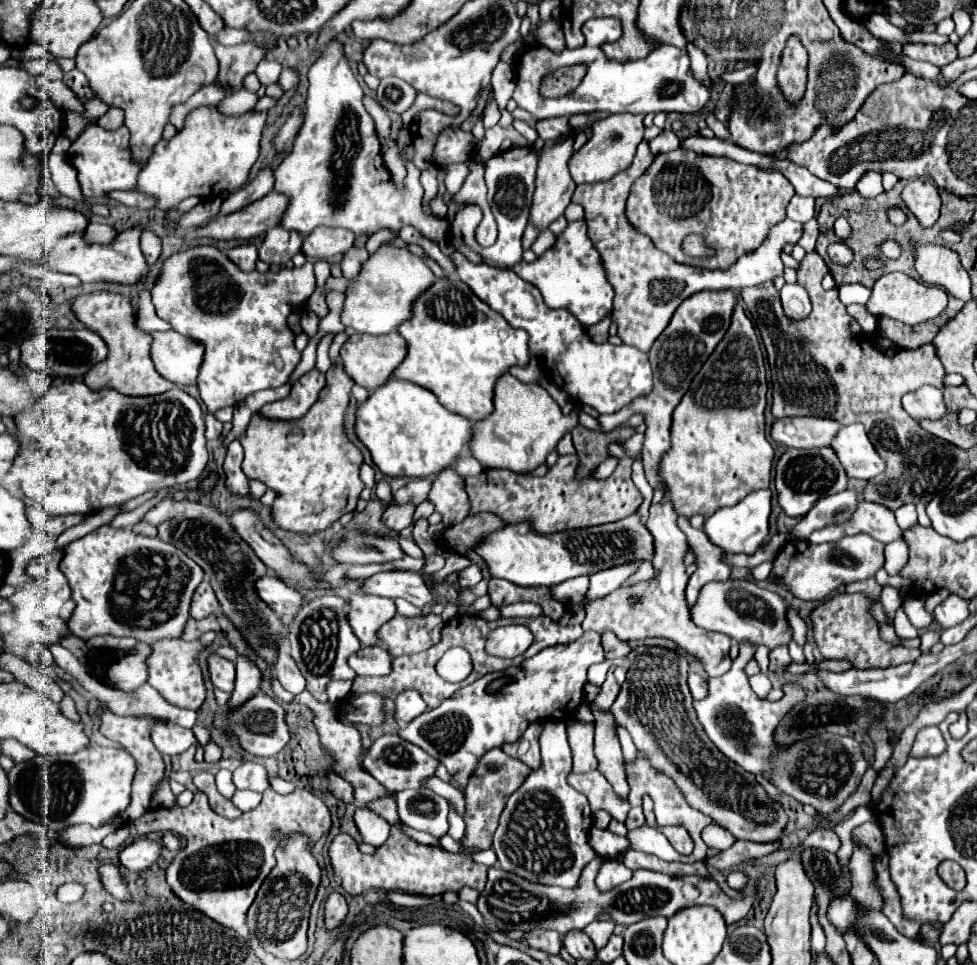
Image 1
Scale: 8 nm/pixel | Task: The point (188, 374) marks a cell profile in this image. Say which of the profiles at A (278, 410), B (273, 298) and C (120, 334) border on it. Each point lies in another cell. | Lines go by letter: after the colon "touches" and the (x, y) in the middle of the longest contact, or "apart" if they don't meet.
A: apart
B: touches (200, 344)
C: touches (154, 365)

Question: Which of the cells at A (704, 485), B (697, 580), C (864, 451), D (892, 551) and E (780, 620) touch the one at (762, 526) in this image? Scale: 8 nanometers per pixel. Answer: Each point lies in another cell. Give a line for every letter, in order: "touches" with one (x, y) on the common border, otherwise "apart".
A: touches (737, 502)
B: touches (711, 542)
C: apart
D: apart
E: apart

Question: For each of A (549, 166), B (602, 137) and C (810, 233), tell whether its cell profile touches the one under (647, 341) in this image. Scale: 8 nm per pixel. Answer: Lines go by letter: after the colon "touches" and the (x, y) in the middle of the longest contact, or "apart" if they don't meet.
A: touches (573, 192)
B: touches (617, 172)
C: touches (802, 233)

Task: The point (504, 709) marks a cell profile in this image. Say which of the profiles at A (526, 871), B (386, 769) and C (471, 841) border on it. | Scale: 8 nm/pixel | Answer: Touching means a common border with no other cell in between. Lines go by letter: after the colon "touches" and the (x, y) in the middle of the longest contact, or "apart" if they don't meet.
A: touches (553, 719)
B: touches (420, 747)
C: touches (478, 763)

